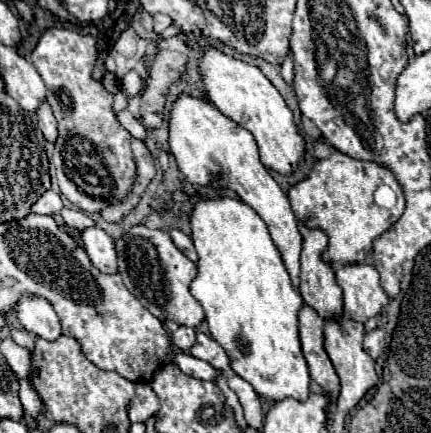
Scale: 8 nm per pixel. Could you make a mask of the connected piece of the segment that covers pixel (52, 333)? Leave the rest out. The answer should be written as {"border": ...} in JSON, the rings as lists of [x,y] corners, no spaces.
{"border":[[[23,296],[17,304],[17,318],[23,324],[23,328],[37,338],[53,342],[63,334],[59,316],[47,300]]]}

